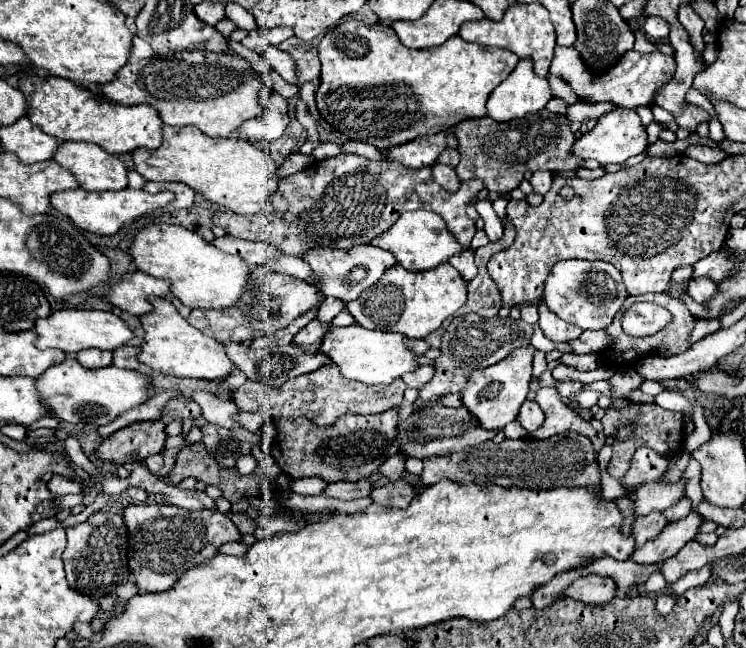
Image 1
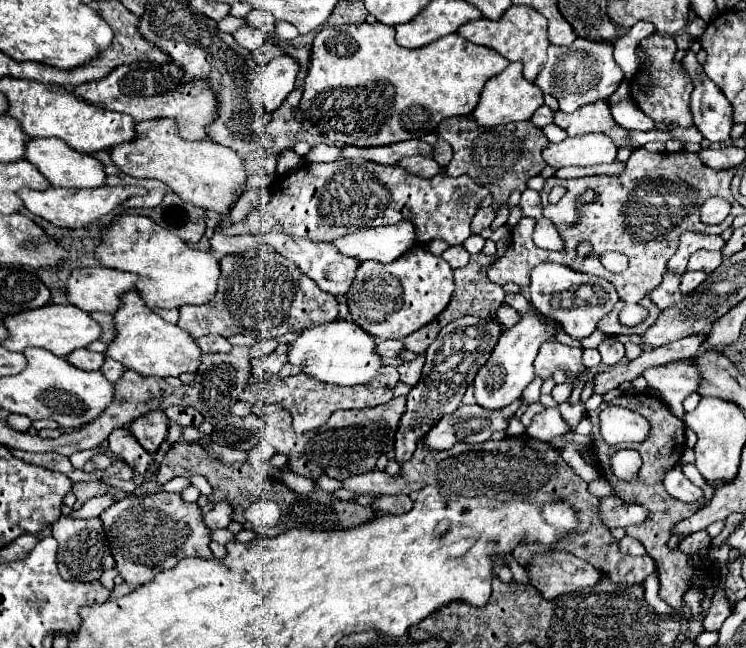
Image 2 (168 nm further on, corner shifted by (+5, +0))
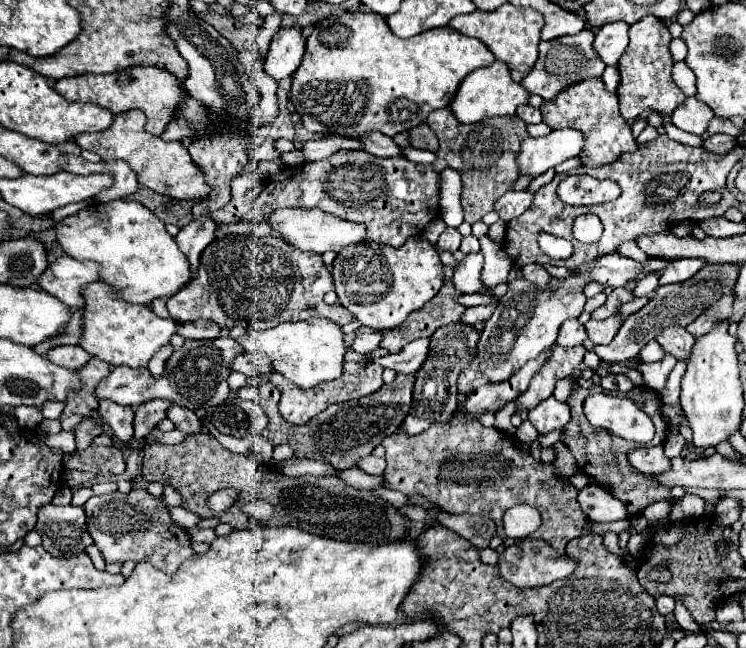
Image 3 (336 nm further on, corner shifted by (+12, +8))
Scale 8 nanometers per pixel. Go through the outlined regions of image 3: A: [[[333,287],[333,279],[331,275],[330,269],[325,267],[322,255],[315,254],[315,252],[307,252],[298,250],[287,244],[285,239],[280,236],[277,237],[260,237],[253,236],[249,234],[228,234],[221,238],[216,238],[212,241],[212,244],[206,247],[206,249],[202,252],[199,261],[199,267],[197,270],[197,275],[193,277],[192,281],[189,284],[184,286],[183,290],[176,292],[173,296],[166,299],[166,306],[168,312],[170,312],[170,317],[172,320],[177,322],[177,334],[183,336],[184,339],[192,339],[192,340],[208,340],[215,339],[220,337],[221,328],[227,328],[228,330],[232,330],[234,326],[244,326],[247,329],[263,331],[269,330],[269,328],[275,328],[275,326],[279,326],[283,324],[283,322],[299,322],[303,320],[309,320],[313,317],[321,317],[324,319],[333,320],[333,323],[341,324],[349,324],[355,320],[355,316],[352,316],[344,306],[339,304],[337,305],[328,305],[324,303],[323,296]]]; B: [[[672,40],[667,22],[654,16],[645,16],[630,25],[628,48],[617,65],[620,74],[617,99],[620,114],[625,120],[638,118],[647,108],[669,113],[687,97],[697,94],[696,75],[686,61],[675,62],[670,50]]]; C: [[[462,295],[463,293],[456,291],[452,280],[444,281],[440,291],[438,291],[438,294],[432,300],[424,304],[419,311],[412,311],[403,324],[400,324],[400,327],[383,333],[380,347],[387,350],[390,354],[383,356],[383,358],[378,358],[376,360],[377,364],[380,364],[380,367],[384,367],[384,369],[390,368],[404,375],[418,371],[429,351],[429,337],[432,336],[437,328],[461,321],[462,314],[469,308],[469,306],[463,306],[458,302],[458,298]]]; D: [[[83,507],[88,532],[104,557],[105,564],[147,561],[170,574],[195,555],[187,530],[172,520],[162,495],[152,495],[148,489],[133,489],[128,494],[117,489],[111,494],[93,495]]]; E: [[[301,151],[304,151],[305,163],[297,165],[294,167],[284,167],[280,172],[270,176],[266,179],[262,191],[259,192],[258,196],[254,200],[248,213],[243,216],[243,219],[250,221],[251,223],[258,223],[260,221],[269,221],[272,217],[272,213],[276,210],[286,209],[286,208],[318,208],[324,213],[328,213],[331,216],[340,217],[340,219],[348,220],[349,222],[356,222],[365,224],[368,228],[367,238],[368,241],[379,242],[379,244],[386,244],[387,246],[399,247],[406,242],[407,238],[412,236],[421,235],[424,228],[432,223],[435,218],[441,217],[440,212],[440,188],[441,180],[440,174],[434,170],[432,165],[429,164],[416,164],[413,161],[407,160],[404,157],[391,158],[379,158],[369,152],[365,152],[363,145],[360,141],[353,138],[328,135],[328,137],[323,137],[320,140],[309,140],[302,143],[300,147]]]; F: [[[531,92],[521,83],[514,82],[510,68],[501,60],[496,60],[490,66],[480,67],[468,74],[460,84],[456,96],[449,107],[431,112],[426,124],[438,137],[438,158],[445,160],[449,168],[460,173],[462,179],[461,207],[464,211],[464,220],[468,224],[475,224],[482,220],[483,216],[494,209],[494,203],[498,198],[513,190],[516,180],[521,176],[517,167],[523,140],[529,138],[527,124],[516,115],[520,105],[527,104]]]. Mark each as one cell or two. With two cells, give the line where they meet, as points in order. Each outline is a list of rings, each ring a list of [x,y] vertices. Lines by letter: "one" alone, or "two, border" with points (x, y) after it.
A: two, border (177, 323), (195, 321), (201, 318), (209, 319), (220, 329)
B: two, border (675, 62), (672, 69), (672, 79), (687, 96)
C: two, border (428, 338), (420, 337), (413, 339), (398, 351), (390, 353)
D: one
E: two, border (362, 149), (339, 149), (322, 159), (305, 162)
F: two, border (449, 106), (453, 115), (462, 123), (472, 123), (484, 117), (515, 113)

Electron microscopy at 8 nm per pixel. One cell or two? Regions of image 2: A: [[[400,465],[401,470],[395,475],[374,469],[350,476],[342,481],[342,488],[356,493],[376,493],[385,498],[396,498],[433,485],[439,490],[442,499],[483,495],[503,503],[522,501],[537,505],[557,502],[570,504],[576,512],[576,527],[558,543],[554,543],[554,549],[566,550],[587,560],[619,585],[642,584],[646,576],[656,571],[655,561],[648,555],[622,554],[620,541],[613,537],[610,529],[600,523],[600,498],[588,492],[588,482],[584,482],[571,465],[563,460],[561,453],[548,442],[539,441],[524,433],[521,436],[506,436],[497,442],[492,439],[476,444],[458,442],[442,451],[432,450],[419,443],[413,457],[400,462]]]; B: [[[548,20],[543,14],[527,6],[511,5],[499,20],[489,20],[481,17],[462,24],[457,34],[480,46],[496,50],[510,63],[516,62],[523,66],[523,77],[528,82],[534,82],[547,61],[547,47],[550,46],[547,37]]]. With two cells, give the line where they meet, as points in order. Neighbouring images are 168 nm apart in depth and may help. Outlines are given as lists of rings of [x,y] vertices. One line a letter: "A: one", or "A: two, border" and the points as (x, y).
A: one
B: one

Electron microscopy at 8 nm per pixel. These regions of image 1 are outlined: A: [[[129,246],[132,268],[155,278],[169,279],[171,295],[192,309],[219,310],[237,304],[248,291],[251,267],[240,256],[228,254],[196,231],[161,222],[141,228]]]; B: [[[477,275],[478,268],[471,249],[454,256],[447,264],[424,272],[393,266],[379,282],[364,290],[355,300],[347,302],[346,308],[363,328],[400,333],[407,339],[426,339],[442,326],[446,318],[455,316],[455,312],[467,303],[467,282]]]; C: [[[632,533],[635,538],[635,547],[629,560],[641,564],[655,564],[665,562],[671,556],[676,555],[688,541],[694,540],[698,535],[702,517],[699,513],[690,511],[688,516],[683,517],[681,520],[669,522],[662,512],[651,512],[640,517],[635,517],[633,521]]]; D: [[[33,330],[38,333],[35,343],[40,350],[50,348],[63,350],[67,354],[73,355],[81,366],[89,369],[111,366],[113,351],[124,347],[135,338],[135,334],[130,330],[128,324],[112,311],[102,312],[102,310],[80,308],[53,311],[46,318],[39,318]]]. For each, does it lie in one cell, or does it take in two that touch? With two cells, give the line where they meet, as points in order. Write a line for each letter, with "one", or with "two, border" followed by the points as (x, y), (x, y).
A: one
B: two, border (448, 263), (461, 275), (466, 283)
C: two, border (668, 521), (654, 539), (635, 546)
D: two, border (112, 351), (84, 348), (73, 355)

